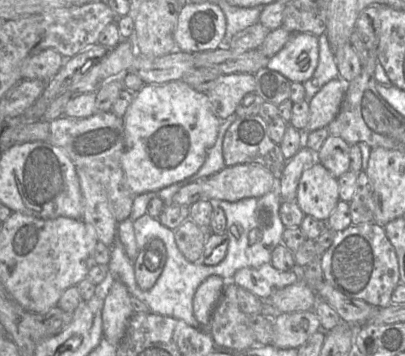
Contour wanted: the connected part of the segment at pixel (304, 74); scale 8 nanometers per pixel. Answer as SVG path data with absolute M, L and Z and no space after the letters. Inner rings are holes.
M297 32L291 33L287 43L269 59L266 67L281 73L291 82L304 83L313 76L318 61L318 37Z

